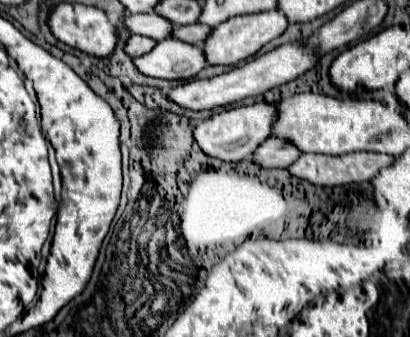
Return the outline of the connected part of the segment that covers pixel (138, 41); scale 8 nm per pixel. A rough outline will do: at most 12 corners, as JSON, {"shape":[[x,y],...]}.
{"shape":[[131,36],[125,54],[141,56],[155,46],[153,38]]}

